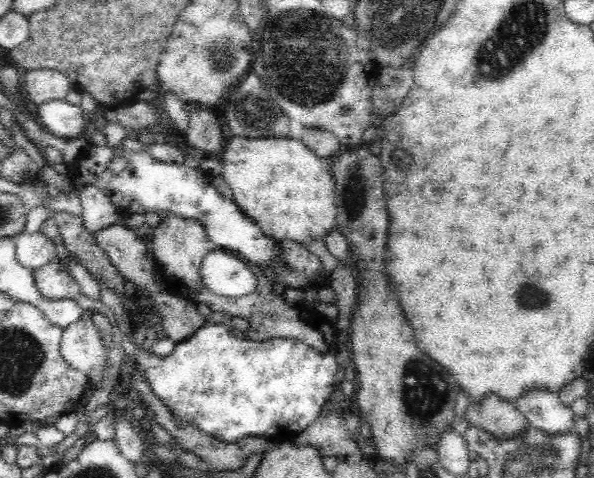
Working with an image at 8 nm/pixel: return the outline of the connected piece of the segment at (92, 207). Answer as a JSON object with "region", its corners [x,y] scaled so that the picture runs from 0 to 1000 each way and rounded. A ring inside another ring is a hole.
{"region":[[[150,385],[131,393],[130,406],[136,429],[136,456],[141,475],[152,487],[162,487],[175,475],[202,464],[204,452],[189,418],[168,393]]]}

